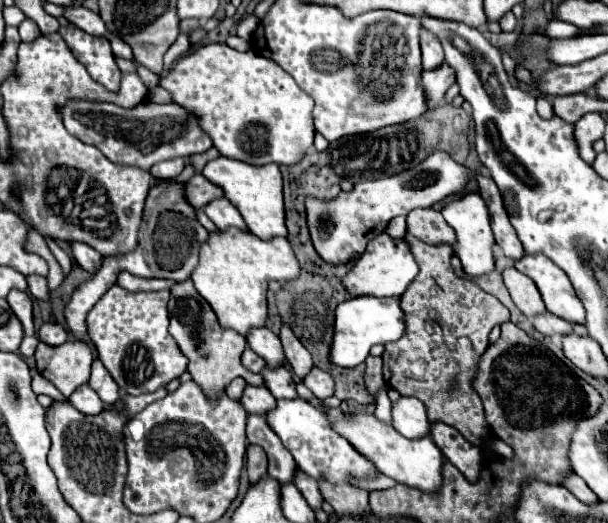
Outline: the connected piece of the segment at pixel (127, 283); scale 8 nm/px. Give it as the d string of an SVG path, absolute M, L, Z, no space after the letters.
M120 271L116 277L116 285L120 285L126 291L156 291L156 289L170 289L170 285L176 285L176 281L170 281L170 279L138 279L128 271Z

